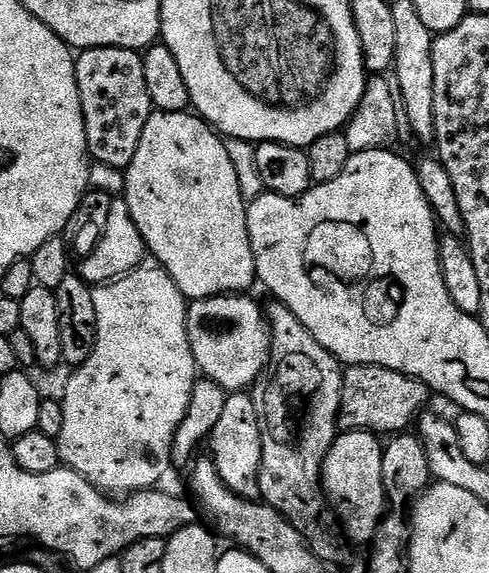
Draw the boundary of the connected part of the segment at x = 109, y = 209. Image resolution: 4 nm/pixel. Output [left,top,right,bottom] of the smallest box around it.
[80,192,148,288]

